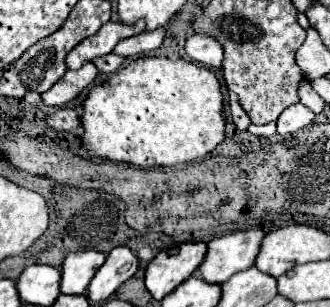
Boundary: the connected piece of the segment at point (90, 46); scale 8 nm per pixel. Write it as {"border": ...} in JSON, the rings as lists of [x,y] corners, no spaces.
{"border":[[[140,19],[136,21],[134,25],[124,25],[124,23],[104,23],[96,35],[84,39],[82,43],[78,43],[66,57],[66,65],[68,69],[80,69],[86,61],[92,61],[96,57],[102,57],[102,55],[108,55],[120,39],[126,39],[126,37],[132,37],[132,35],[138,35],[146,29],[146,21]]]}

